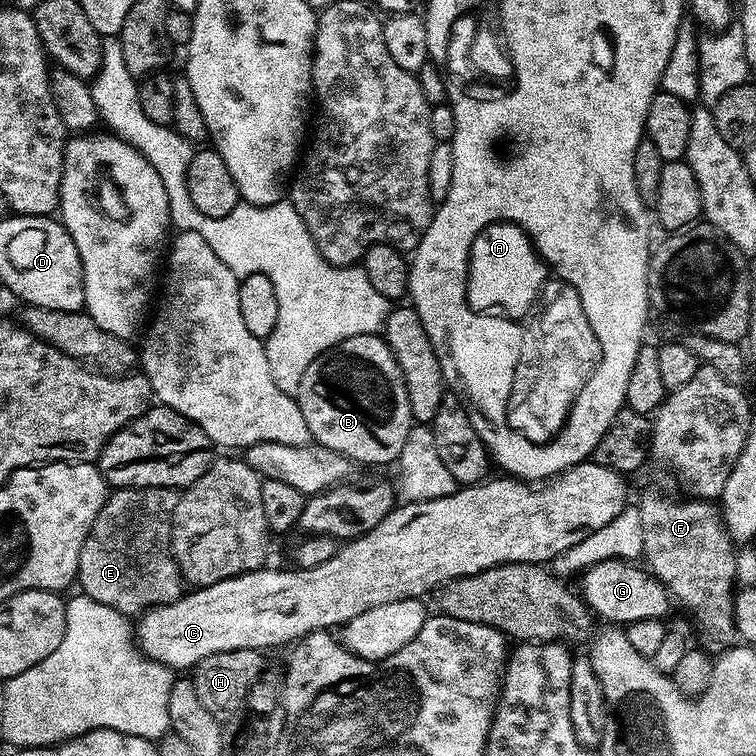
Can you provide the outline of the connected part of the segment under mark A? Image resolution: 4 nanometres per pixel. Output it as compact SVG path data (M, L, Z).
M495 216L492 224L480 224L476 232L472 232L472 240L468 240L468 252L464 252L464 296L466 306L472 312L482 312L494 316L503 316L519 321L532 308L532 303L541 295L540 287L544 279L550 276L550 269L536 251L536 236L528 232L528 228L520 226L520 220L512 220L512 216Z

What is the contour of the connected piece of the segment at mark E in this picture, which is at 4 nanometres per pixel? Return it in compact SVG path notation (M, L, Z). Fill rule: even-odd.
M117 488L98 510L94 526L78 558L79 591L129 618L174 602L186 591L176 555L172 553L172 523L180 492L174 488Z

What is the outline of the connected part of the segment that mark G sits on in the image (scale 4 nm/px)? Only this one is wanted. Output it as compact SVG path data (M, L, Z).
M630 560L598 562L582 573L578 583L578 592L584 603L597 617L606 619L603 621L609 625L627 626L642 618L664 620L667 617L668 604L670 605L668 589L639 563Z

